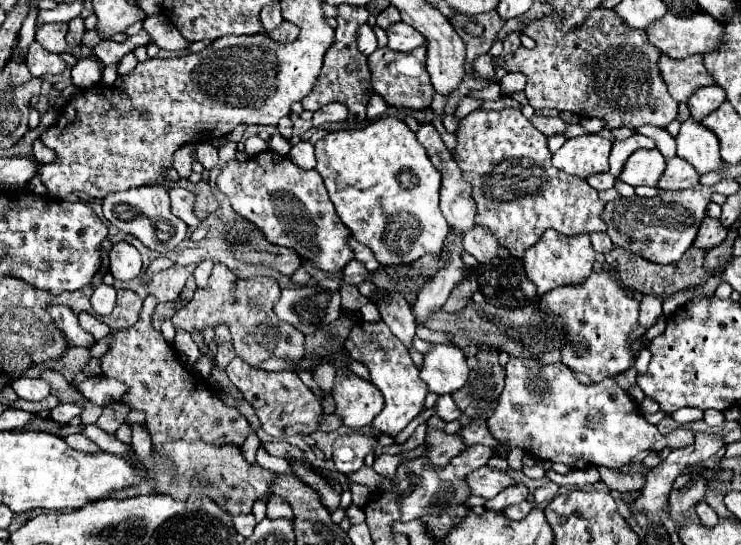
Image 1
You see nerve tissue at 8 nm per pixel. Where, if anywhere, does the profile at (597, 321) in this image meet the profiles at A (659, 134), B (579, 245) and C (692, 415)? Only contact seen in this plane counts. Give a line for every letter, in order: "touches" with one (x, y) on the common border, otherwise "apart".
A: apart
B: touches (565, 285)
C: apart

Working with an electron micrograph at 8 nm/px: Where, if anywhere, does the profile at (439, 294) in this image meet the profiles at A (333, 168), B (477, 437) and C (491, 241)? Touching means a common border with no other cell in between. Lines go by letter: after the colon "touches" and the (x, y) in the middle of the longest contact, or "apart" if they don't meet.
A: touches (444, 240)
B: apart
C: touches (461, 241)

